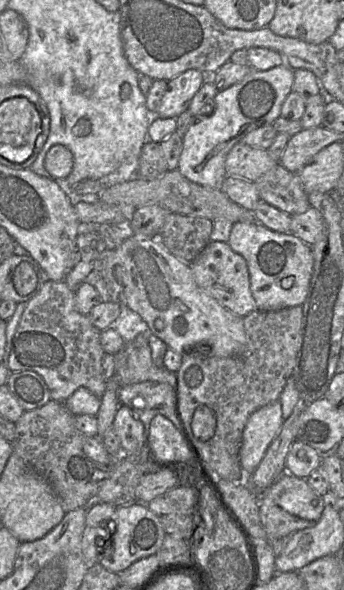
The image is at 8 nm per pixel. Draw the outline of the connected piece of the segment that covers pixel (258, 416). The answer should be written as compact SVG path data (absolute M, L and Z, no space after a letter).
M280 400L259 408L249 416L240 447L240 465L244 471L252 474L259 466L283 422Z

